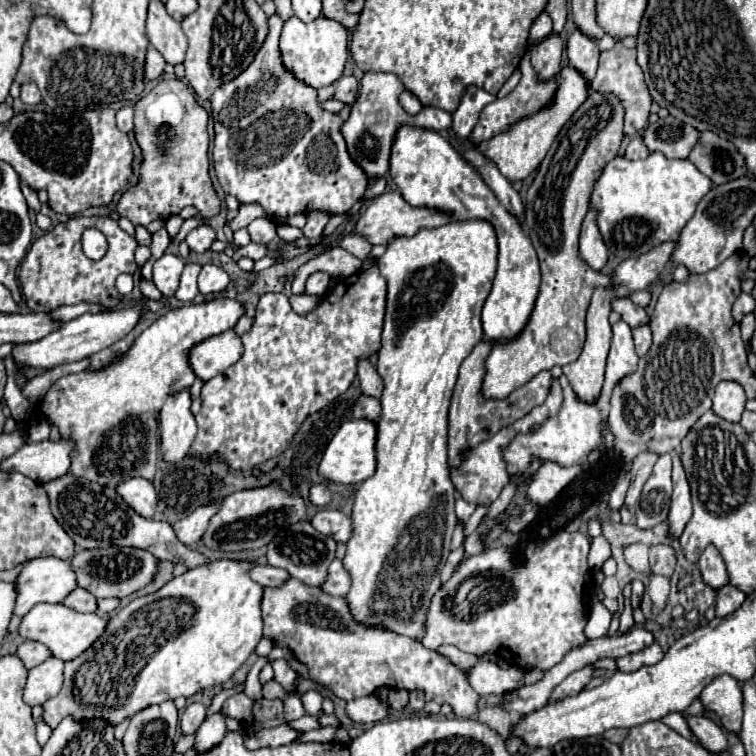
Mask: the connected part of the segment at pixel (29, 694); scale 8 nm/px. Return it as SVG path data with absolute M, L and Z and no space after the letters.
M47 658L43 664L29 670L23 700L29 706L43 704L47 698L59 694L61 684L63 684L63 660Z

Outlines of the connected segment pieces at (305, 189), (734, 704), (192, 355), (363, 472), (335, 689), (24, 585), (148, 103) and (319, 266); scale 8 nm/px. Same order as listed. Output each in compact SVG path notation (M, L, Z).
M279 14L271 16L267 42L255 56L255 62L251 62L251 66L227 86L219 86L219 90L211 96L211 118L215 122L213 168L225 194L235 196L241 204L261 204L269 220L307 214L313 210L343 214L367 190L367 176L359 170L359 166L355 166L355 162L351 162L351 156L347 154L347 146L339 134L343 120L321 108L317 92L311 90L311 86L303 86L303 82L291 78L291 74L283 70L283 64L279 62L281 28L283 20Z
M731 676L715 678L699 696L705 712L717 714L723 728L729 734L739 734L743 716L743 696L741 684Z
M227 330L195 344L189 350L189 366L199 380L207 382L215 374L221 374L223 370L233 366L241 358L241 354L241 338L233 330Z
M349 420L337 430L319 462L319 476L335 484L359 484L375 472L375 424Z
M289 578L277 588L269 586L263 588L261 612L263 612L263 636L273 640L273 646L289 648L293 656L309 668L309 680L319 688L329 690L337 698L351 700L359 696L369 696L375 690L387 686L387 688L423 690L427 700L437 700L439 704L447 702L449 706L453 706L455 716L461 718L469 718L471 714L477 712L479 696L475 694L475 690L471 690L467 676L459 666L455 666L449 658L439 656L435 650L427 650L421 642L411 642L411 638L391 634L389 630L359 626L351 618L351 612L347 610L347 602L343 602L343 598L331 598L329 594L323 594L319 588L303 586L303 582Z
M33 558L23 564L15 578L15 614L23 616L39 602L57 604L75 590L75 574L71 574L69 560L59 558Z
M179 78L161 80L133 108L133 132L143 150L141 180L121 196L117 212L133 220L133 224L143 226L153 220L167 220L171 214L179 214L185 206L195 206L203 218L219 214L221 200L217 198L209 178L209 114L197 104L189 86Z
M335 246L333 250L317 256L317 258L311 258L309 262L305 262L297 268L297 272L293 274L291 292L301 294L305 290L305 280L315 272L327 272L329 276L335 276L335 278L347 278L347 276L355 274L361 266L363 266L363 260L349 254L341 246Z

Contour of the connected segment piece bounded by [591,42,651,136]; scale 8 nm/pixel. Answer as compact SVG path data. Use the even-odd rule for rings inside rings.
M615 42L613 50L601 52L601 60L599 60L599 68L597 74L591 82L591 88L607 94L613 92L625 106L627 114L625 114L625 134L633 136L639 134L643 130L643 126L647 126L647 118L649 118L649 108L651 108L651 94L647 90L647 82L643 78L643 70L637 64L635 58L635 50L623 46L623 42Z

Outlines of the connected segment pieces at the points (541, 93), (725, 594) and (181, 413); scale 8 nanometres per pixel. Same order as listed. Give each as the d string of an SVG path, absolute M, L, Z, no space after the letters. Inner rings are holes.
M528 51L525 52L525 56L523 56L523 60L519 64L519 70L521 70L523 76L521 76L521 82L517 84L517 88L511 94L507 94L505 98L495 100L495 102L491 102L491 104L487 104L483 108L483 112L479 116L479 122L475 124L475 128L473 128L471 136L469 136L469 140L473 144L483 142L483 138L491 138L491 134L499 134L499 130L507 130L507 126L511 126L511 122L517 122L519 118L531 116L535 110L539 110L539 108L547 106L547 102L551 102L551 98L555 94L555 78L551 82L543 82L543 84L537 82L535 70L533 70L533 66L531 65L531 56Z
M727 584L725 588L721 588L717 592L717 604L715 604L717 616L727 616L727 614L735 612L745 602L745 598L747 598L747 594L743 594L739 588Z
M189 390L173 394L161 408L161 446L159 456L167 464L177 464L187 456L195 440L195 416L191 414Z

